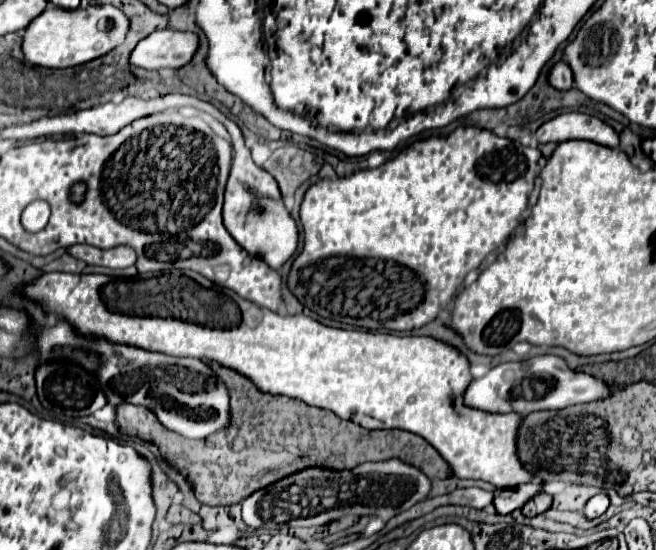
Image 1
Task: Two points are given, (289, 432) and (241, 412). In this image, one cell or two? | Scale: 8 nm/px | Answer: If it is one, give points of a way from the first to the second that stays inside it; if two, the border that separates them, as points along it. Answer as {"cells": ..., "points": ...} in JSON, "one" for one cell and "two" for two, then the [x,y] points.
{"cells":"one","points":[[269,414]]}

